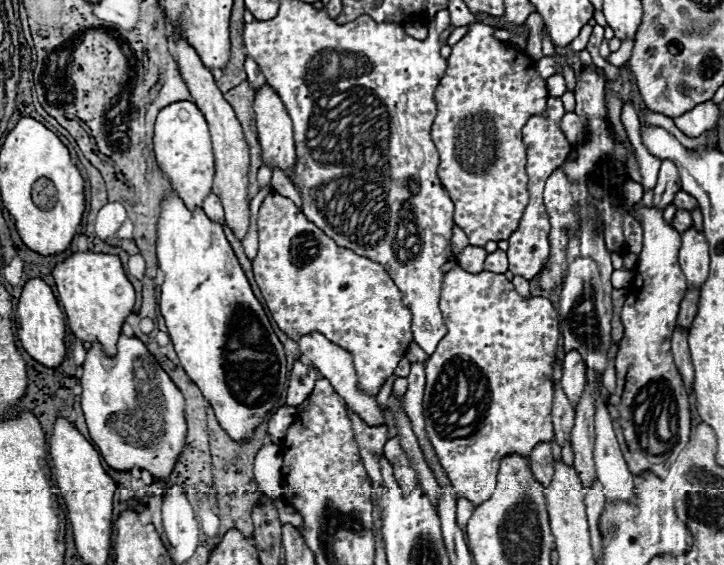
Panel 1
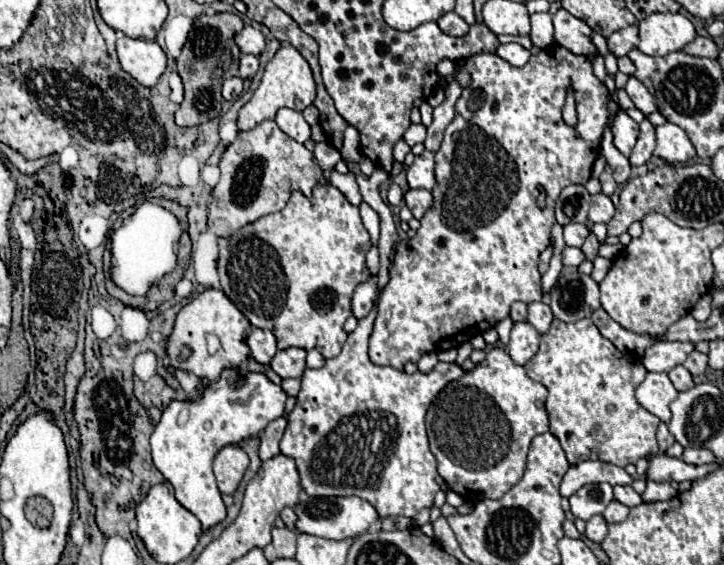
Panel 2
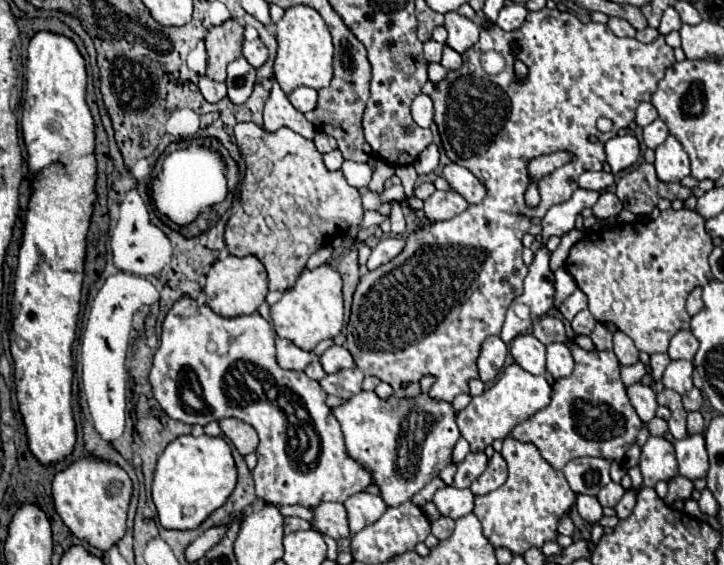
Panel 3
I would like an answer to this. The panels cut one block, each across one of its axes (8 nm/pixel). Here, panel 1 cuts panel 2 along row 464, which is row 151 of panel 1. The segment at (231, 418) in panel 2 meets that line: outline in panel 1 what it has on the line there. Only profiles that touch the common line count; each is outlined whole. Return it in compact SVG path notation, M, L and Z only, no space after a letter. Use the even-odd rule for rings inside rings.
M180 100L160 110L154 128L154 152L162 172L168 176L172 188L178 192L182 202L190 206L190 210L202 206L202 200L212 190L214 156L212 156L212 144L210 144L206 120L202 112L196 108L196 104L188 100Z

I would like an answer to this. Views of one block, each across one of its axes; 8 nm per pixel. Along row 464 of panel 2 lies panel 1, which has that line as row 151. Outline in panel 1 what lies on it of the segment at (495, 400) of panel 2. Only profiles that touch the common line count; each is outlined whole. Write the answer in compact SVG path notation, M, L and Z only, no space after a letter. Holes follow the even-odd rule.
M480 22L470 26L468 34L460 42L456 42L452 46L452 54L448 56L448 70L446 70L442 82L436 86L436 94L434 94L436 96L436 104L438 104L438 114L436 114L436 120L432 124L432 140L434 140L436 148L438 148L438 154L440 154L438 176L440 176L442 184L446 186L446 190L450 192L450 198L452 198L452 202L456 206L454 222L466 232L466 236L470 238L472 246L484 246L488 240L506 240L518 228L522 212L524 212L524 208L528 204L528 190L526 190L528 176L526 176L526 170L524 170L524 166L526 166L526 148L522 144L522 126L528 122L530 116L542 114L542 110L546 108L546 98L548 98L546 80L542 80L542 78L538 78L538 74L534 74L534 62L526 54L514 50L514 46L496 40L492 34L494 34L492 26L486 26L486 24L480 24Z

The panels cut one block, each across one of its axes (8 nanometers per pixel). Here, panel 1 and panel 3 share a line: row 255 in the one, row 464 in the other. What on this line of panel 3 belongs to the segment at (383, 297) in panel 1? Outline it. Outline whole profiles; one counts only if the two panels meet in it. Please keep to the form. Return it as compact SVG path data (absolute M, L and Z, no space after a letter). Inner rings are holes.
M184 296L180 298L162 324L160 348L154 354L154 366L150 370L152 394L162 406L162 410L184 424L200 424L218 422L222 418L236 418L250 424L258 436L258 464L254 468L254 484L256 496L268 504L300 504L306 508L314 508L322 500L326 502L344 502L350 494L362 492L368 484L372 484L370 474L360 468L344 450L344 438L338 420L332 416L330 408L324 404L326 392L316 380L310 380L304 372L282 370L276 362L276 332L274 328L256 314L238 316L238 318L222 318L214 314L206 304L198 304L196 300ZM180 380L190 380L192 390L204 400L208 410L176 410L176 388ZM272 388L280 388L278 398L268 398Z

